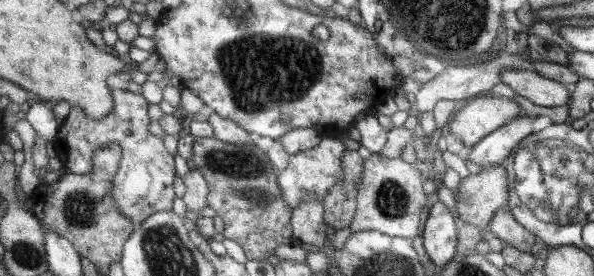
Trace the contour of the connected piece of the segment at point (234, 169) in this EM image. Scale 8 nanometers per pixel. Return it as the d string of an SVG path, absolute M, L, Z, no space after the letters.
M214 137L196 138L193 143L192 160L195 167L197 167L196 170L203 176L205 182L208 184L207 205L212 207L216 215L221 216L223 223L225 223L225 230L223 232L225 239L235 241L240 245L249 260L267 260L271 254L277 254L275 250L279 248L279 245L293 242L292 209L289 208L288 201L284 198L284 190L281 189L280 186L280 177L275 166L269 161L267 153L264 153L255 144L229 144L216 140Z

